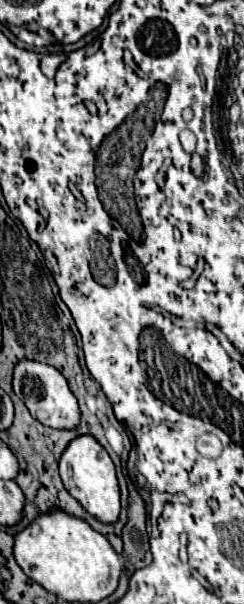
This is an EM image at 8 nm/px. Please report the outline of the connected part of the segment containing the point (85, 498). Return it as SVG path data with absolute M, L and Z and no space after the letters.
M82 435L68 449L60 459L60 477L68 493L80 501L80 505L98 521L102 523L116 523L120 517L120 489L116 479L116 469L106 453L106 449L90 435Z

